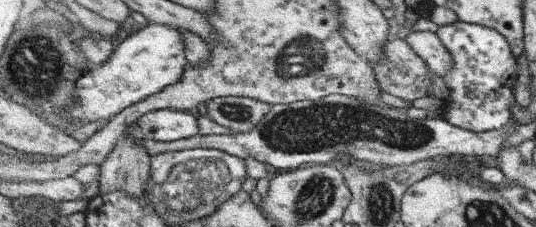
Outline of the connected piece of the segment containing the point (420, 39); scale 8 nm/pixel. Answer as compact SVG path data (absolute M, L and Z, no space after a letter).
M432 31L411 32L404 40L414 48L414 52L426 62L434 75L444 78L454 69L450 50Z

